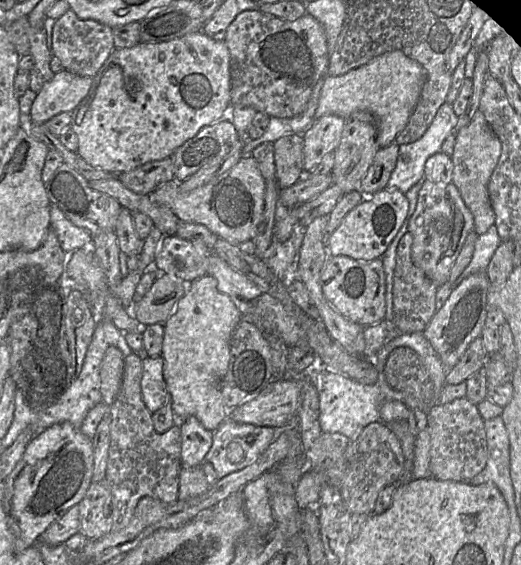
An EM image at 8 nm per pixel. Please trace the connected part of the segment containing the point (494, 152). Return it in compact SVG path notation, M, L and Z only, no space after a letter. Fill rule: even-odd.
M477 111L470 123L456 134L452 154L452 183L458 189L462 200L474 219L474 232L479 236L495 225L495 213L490 203L488 183L501 155L501 143L485 120Z

